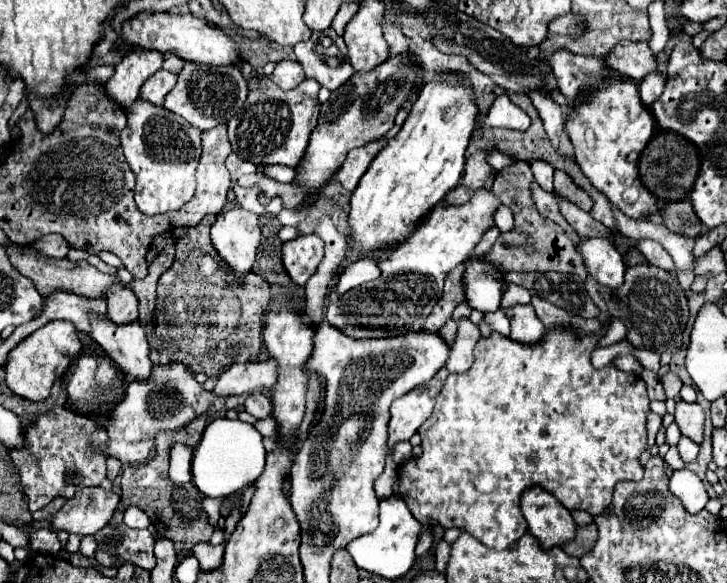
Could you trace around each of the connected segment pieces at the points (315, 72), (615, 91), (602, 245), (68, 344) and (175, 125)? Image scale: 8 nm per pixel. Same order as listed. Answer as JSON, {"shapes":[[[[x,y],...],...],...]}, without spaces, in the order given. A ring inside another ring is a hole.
{"shapes":[[[[334,28],[312,32],[310,40],[294,46],[294,54],[302,64],[306,78],[318,80],[320,86],[328,90],[340,88],[354,74],[346,44]]],[[[608,78],[606,80],[606,86],[594,88],[588,100],[584,100],[582,104],[578,104],[578,108],[572,108],[570,110],[570,114],[566,118],[566,124],[564,124],[566,136],[574,144],[574,158],[580,164],[582,172],[592,180],[592,184],[600,192],[604,192],[610,198],[610,202],[618,210],[622,210],[630,218],[648,216],[648,214],[652,214],[652,212],[658,210],[658,200],[654,196],[650,196],[650,192],[640,182],[636,164],[632,164],[628,160],[628,154],[630,152],[644,150],[644,146],[648,144],[650,136],[654,134],[654,128],[656,128],[656,122],[650,116],[650,110],[642,104],[640,94],[638,94],[638,84],[632,78]]],[[[604,236],[580,238],[576,250],[584,258],[584,268],[594,280],[598,280],[608,288],[614,286],[618,288],[618,284],[624,282],[626,272],[624,258],[608,238]]],[[[52,320],[38,328],[38,332],[30,334],[22,344],[18,344],[6,362],[6,384],[8,388],[28,400],[44,400],[50,394],[52,384],[56,378],[62,376],[62,372],[70,366],[74,356],[78,356],[82,350],[78,330],[72,322],[66,320]]],[[[138,98],[126,108],[128,124],[120,132],[126,162],[136,174],[136,204],[144,214],[162,214],[182,208],[194,196],[194,172],[202,154],[200,132],[182,116]]]]}

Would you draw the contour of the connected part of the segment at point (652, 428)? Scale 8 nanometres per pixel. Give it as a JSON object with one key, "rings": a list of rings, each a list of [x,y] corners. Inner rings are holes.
{"rings":[[[650,412],[647,416],[647,432],[648,432],[648,444],[646,450],[649,450],[654,444],[656,435],[662,425],[662,418],[653,412]]]}

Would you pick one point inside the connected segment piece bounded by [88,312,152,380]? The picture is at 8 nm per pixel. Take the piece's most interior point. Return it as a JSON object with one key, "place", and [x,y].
{"place":[126,344]}

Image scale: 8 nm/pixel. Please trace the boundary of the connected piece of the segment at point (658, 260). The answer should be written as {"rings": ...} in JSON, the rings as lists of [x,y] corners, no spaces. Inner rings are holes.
{"rings":[[[638,240],[636,242],[636,248],[646,256],[646,260],[658,268],[664,268],[664,270],[672,270],[674,268],[674,262],[670,260],[670,254],[654,240]]]}

